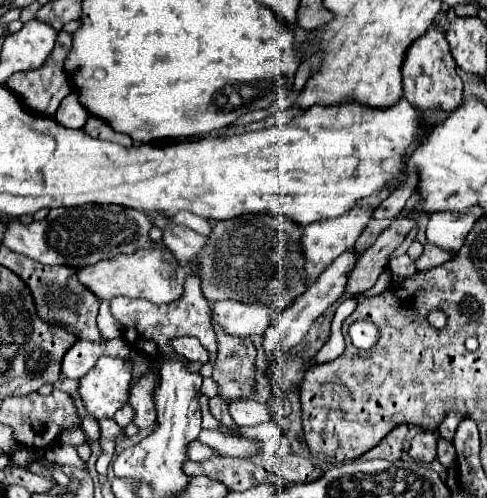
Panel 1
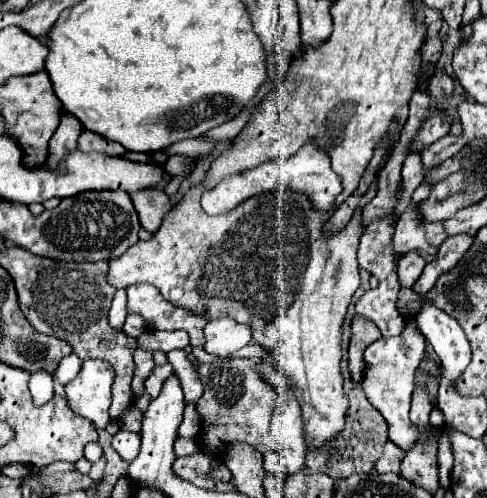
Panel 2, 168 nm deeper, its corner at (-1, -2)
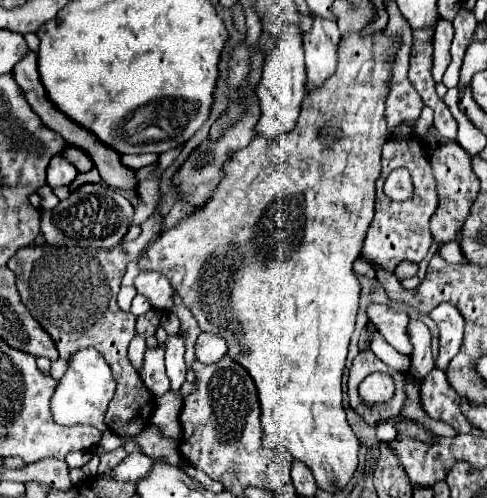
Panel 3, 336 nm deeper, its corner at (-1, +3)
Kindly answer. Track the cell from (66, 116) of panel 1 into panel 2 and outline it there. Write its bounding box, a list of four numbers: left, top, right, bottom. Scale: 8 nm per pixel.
[44,113,82,169]

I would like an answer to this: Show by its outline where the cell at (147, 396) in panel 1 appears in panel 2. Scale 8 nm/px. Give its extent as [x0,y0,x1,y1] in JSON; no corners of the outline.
[132,349,154,397]

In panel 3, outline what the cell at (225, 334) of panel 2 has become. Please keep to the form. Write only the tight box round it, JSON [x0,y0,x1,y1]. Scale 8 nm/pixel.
[196,332,228,364]

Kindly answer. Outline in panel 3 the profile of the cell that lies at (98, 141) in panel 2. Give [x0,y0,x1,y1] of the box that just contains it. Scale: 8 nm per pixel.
[66,146,92,172]

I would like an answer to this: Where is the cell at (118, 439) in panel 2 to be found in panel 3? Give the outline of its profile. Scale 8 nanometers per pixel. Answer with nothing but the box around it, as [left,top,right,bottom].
[110,452,152,482]

